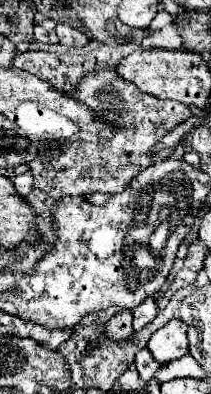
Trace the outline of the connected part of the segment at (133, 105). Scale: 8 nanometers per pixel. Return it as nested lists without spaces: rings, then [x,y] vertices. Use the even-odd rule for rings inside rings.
[[[104,69],[98,73],[90,73],[78,85],[74,97],[80,97],[88,107],[98,109],[104,113],[108,121],[120,125],[120,133],[114,139],[102,139],[96,144],[76,141],[52,141],[52,145],[62,151],[58,159],[34,159],[30,163],[30,173],[34,175],[34,187],[50,193],[50,197],[88,197],[94,193],[116,195],[120,193],[140,171],[150,165],[148,153],[150,149],[162,141],[162,137],[176,127],[178,123],[186,121],[192,113],[186,105],[178,101],[160,101],[156,97],[143,93],[134,85],[122,79],[114,69]]]

